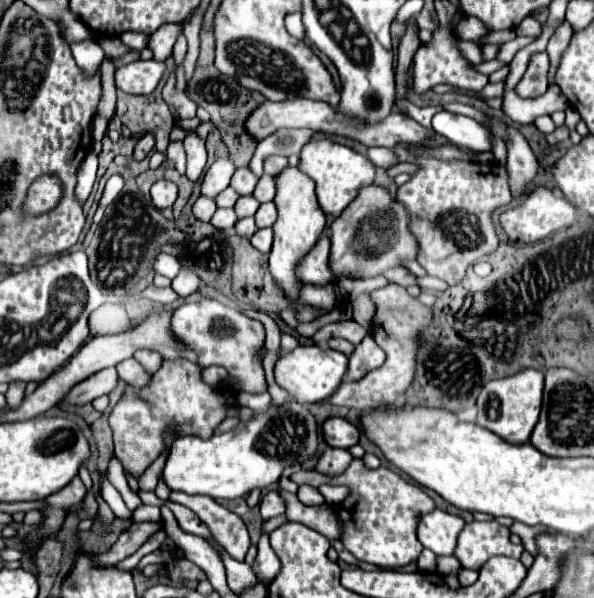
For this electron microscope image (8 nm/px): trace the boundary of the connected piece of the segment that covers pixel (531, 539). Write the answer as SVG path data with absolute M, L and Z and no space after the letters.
M513 523L511 525L511 533L517 533L521 537L521 543L525 547L525 551L529 551L533 557L539 553L537 551L537 537L543 535L543 533L555 533L553 529L545 527L545 525L537 525L537 527L529 527L525 523Z

